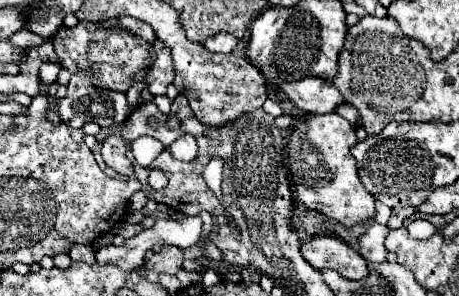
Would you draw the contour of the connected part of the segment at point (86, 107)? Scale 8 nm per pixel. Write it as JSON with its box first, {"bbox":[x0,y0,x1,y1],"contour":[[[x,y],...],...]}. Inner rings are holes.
{"bbox":[58,70,130,128],"contour":[[[78,70],[70,78],[68,96],[58,102],[58,112],[60,112],[60,118],[70,128],[82,128],[86,122],[96,122],[100,126],[114,126],[114,124],[120,124],[120,122],[124,122],[128,118],[130,104],[128,104],[124,92],[102,90],[102,88],[98,88],[98,86],[94,86],[90,82],[90,74],[86,70]]]}

